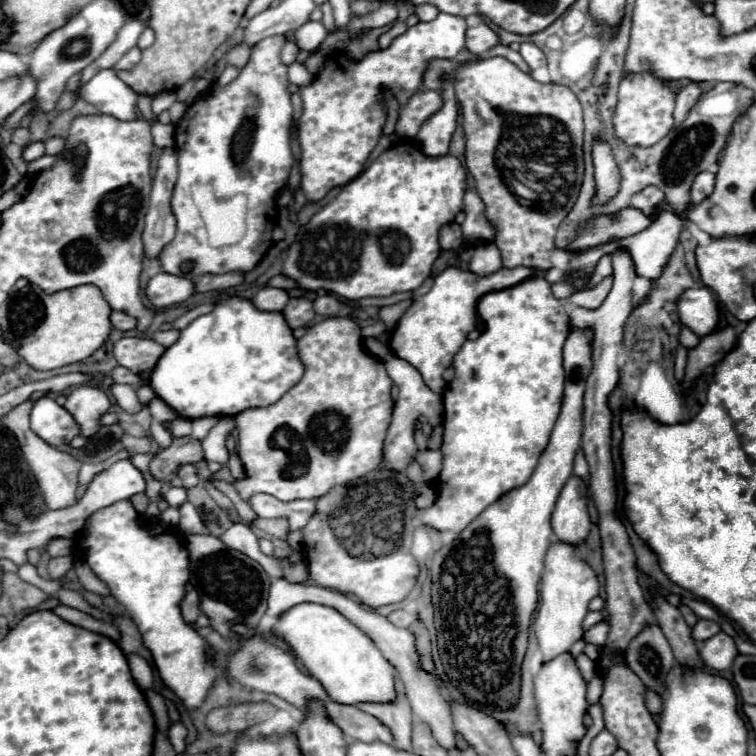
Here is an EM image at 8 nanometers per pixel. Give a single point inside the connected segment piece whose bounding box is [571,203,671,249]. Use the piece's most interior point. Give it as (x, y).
(600, 230)

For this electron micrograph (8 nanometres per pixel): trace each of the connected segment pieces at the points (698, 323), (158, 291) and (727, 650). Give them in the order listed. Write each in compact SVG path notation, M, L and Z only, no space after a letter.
M691 287L679 297L679 317L695 335L703 337L717 327L717 303L707 287Z
M157 273L149 281L149 285L145 289L145 295L157 311L165 311L171 305L187 301L193 295L193 283L187 277Z
M721 631L703 643L699 655L709 669L727 671L737 655L737 647L735 647L735 641Z

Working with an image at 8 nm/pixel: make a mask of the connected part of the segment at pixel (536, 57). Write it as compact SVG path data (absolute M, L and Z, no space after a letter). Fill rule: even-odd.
M521 43L519 53L521 53L521 57L527 61L527 65L529 65L531 69L545 65L545 55L543 55L541 49L535 47L533 43Z

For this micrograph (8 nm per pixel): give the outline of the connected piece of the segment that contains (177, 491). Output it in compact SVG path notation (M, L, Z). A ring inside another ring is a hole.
M171 487L169 493L165 495L165 501L171 505L171 507L179 507L183 501L187 501L187 493L183 487Z

